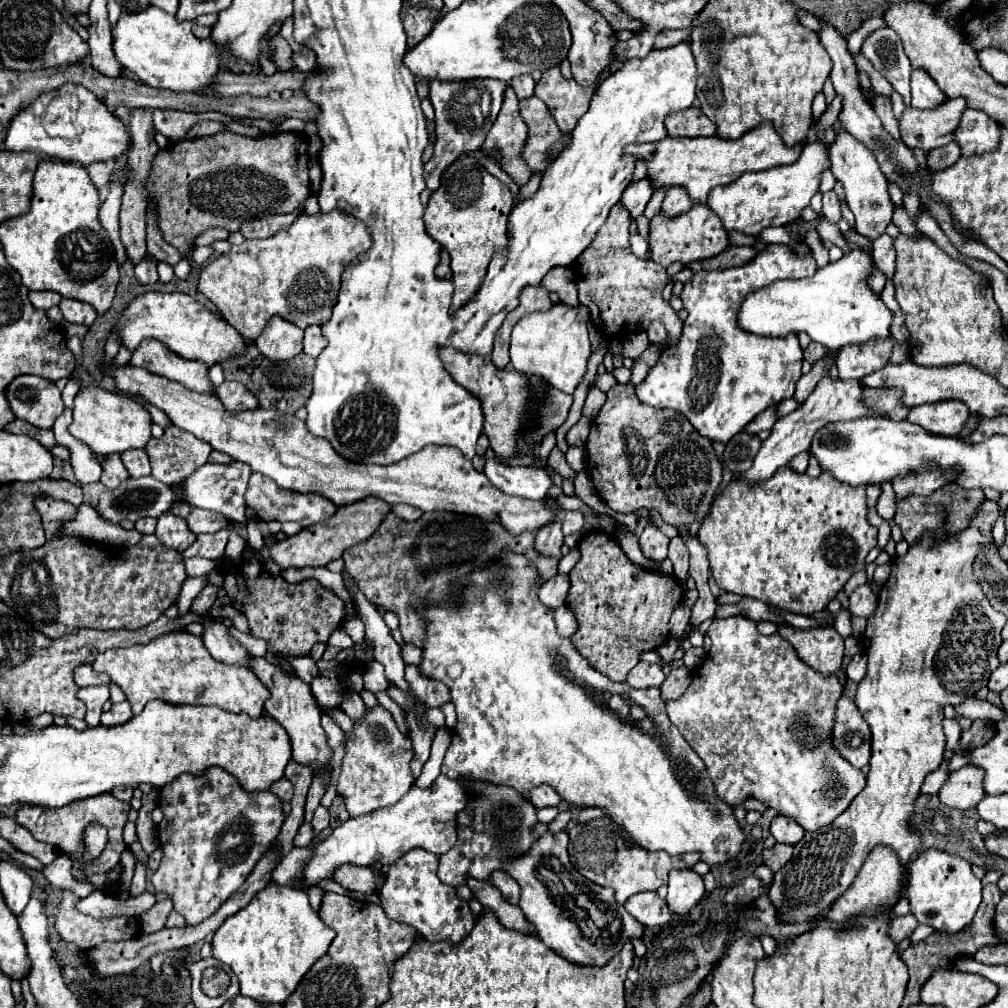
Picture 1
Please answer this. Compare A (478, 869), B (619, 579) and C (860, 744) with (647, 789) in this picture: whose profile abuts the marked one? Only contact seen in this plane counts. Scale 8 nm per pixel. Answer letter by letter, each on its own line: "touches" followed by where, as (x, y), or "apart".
A: touches (498, 784)
B: touches (591, 665)
C: apart

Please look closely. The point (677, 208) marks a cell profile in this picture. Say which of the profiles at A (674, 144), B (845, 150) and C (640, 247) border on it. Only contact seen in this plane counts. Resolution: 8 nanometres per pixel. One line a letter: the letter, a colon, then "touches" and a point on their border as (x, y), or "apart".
A: touches (686, 191)
B: apart
C: apart

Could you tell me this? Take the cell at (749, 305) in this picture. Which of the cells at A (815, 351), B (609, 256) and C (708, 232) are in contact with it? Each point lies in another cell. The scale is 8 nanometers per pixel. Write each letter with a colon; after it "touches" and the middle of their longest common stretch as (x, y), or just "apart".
A: touches (822, 345)
B: apart
C: apart

